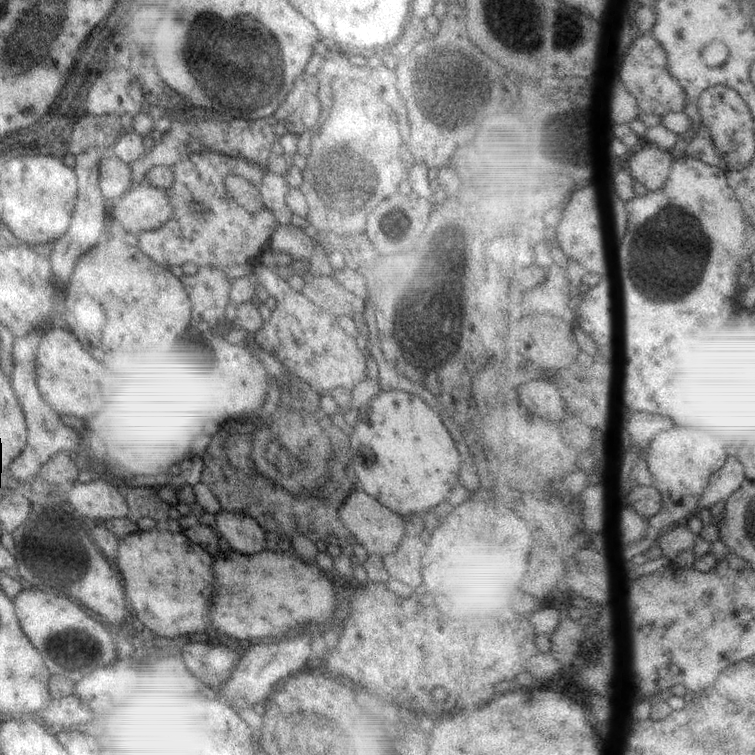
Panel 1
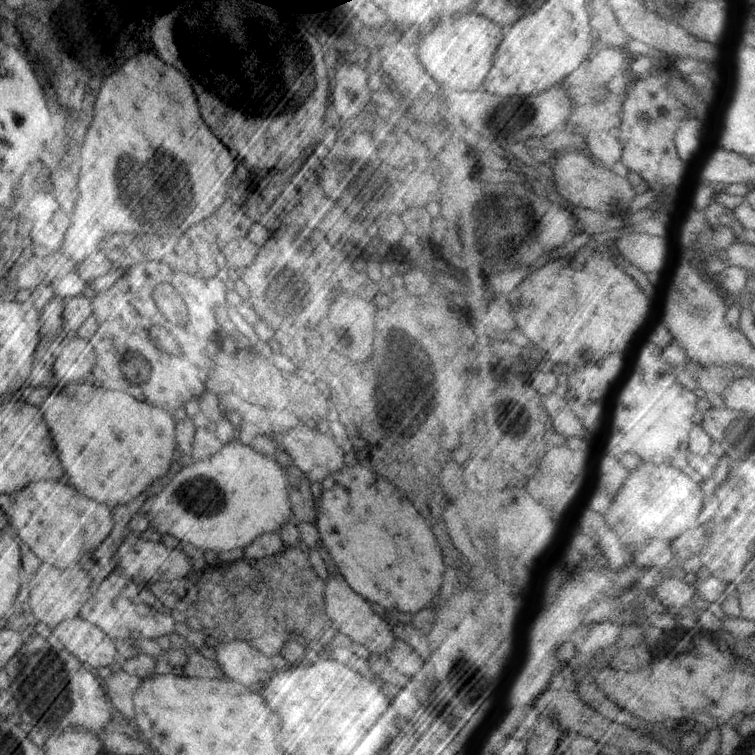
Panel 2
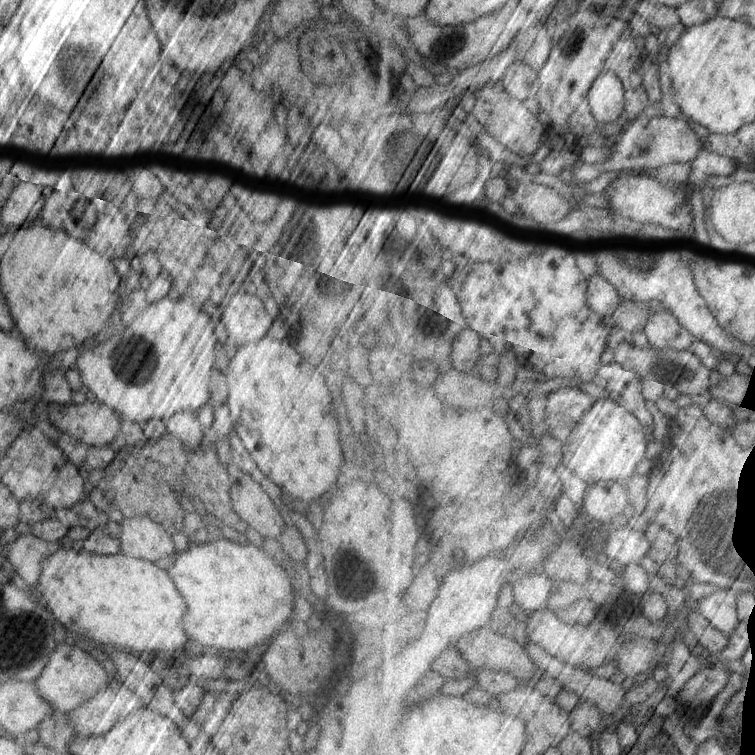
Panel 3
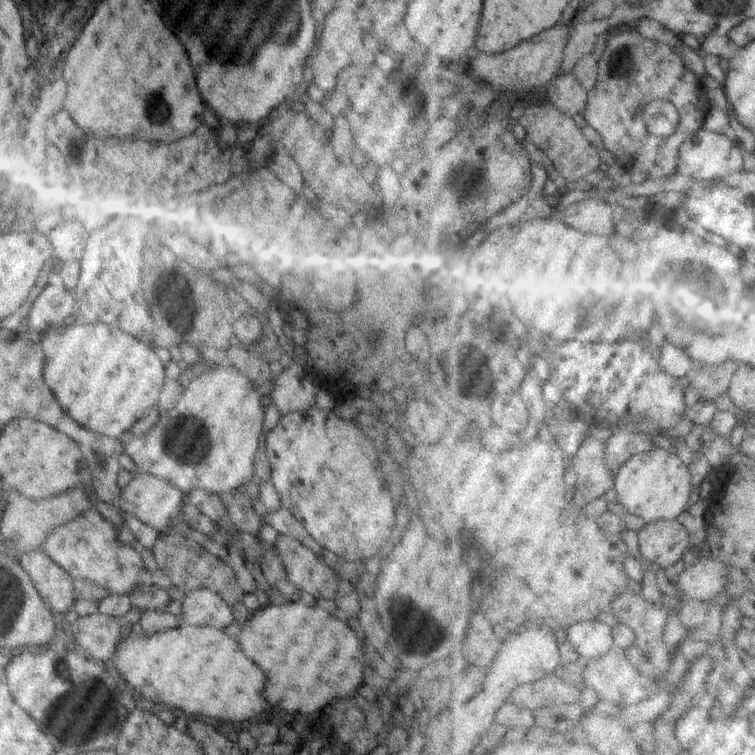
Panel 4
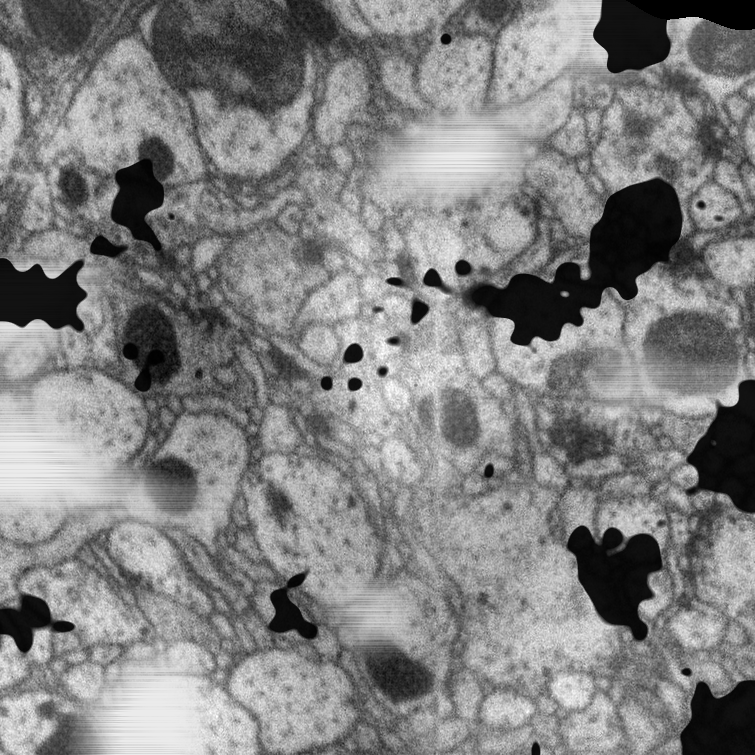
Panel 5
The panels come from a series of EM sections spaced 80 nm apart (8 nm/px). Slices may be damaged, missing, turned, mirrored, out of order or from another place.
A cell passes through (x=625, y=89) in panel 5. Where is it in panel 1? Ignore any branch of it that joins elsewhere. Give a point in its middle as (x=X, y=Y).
(x=645, y=72)

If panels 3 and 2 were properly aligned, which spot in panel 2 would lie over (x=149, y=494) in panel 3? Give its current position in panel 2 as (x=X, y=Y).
(x=241, y=621)

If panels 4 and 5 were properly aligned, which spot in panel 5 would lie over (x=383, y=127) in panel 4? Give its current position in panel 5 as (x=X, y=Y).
(x=389, y=178)

